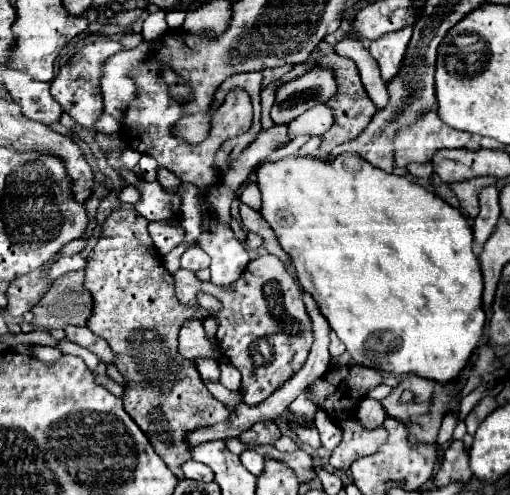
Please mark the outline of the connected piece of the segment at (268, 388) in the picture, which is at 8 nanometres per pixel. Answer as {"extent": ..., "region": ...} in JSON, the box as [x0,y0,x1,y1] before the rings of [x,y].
{"extent":[174,254,314,406],"region":[[[264,254],[254,258],[244,274],[232,284],[232,290],[220,290],[212,282],[200,282],[190,270],[178,270],[174,280],[180,302],[188,306],[198,306],[196,294],[200,290],[222,302],[224,310],[218,314],[220,328],[216,340],[228,362],[242,374],[242,388],[246,390],[244,402],[248,406],[264,402],[304,366],[314,342],[312,322],[294,276],[276,256]]]}

